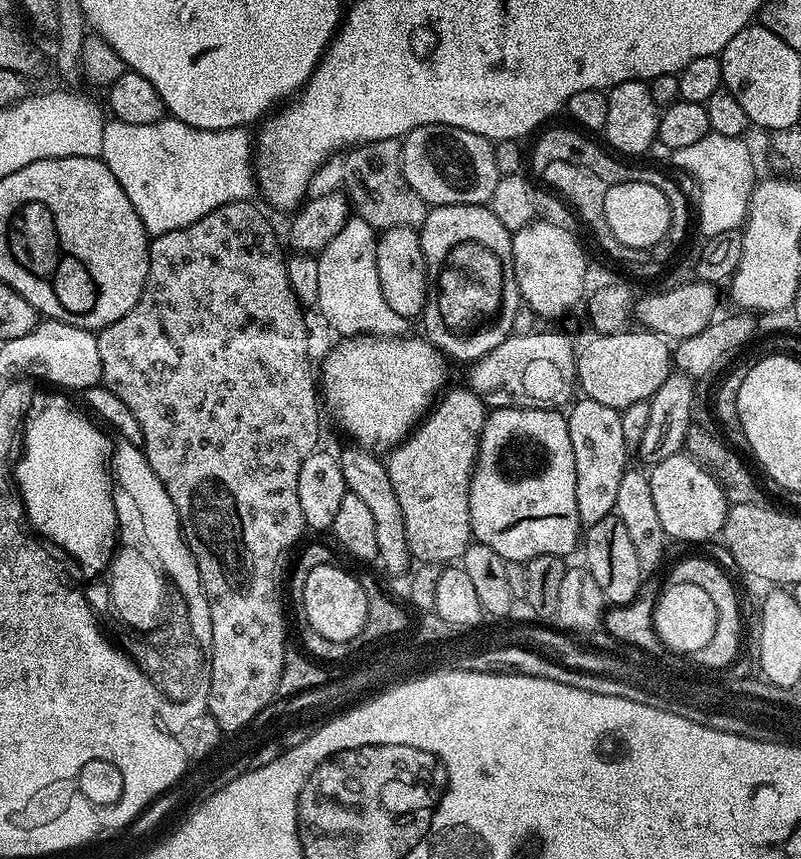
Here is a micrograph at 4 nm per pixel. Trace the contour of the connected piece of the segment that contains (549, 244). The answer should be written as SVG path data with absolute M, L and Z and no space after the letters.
M537 218L522 230L512 233L512 257L514 258L514 278L518 282L521 301L528 304L540 316L564 316L580 299L583 301L584 283L588 280L588 260L584 248L560 224Z

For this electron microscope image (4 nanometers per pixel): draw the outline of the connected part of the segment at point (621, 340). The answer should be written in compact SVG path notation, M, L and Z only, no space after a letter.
M601 332L593 335L575 353L575 383L587 399L623 410L634 402L651 400L653 394L674 371L674 352L669 341L658 332Z

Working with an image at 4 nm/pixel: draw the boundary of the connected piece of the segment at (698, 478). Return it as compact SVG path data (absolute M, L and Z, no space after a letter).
M687 454L671 456L651 465L648 481L662 530L666 530L673 541L708 540L721 535L730 500L719 482L698 461Z

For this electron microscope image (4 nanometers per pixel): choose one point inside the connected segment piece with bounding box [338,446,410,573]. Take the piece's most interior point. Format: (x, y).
(366, 474)

